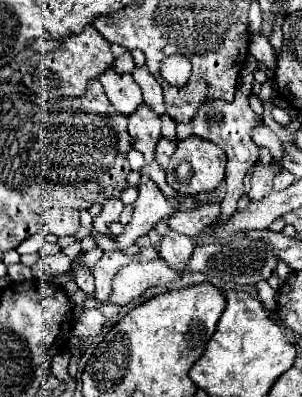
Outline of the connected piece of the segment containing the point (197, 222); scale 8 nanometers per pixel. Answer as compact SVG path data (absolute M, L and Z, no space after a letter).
M204 203L196 209L182 209L172 213L170 227L182 235L200 235L204 227L216 223L220 217L220 203Z

